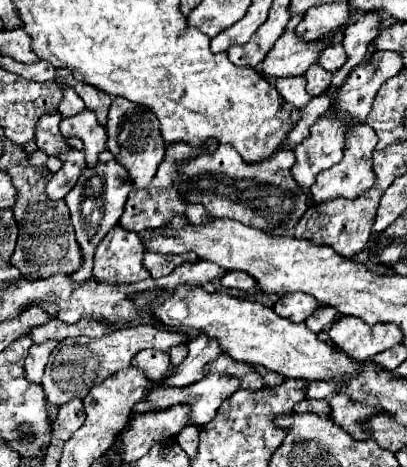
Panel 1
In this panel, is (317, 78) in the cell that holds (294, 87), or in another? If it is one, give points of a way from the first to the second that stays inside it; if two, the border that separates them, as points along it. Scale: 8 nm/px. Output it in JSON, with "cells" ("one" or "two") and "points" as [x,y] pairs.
{"cells":"two","points":[[304,75],[307,80],[305,89],[307,89],[308,94],[310,94],[310,96],[313,97]]}

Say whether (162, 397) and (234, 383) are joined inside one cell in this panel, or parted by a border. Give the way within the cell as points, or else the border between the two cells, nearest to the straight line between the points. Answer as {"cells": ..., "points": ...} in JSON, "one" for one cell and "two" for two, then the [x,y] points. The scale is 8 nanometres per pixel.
{"cells":"one","points":[[198,390]]}

